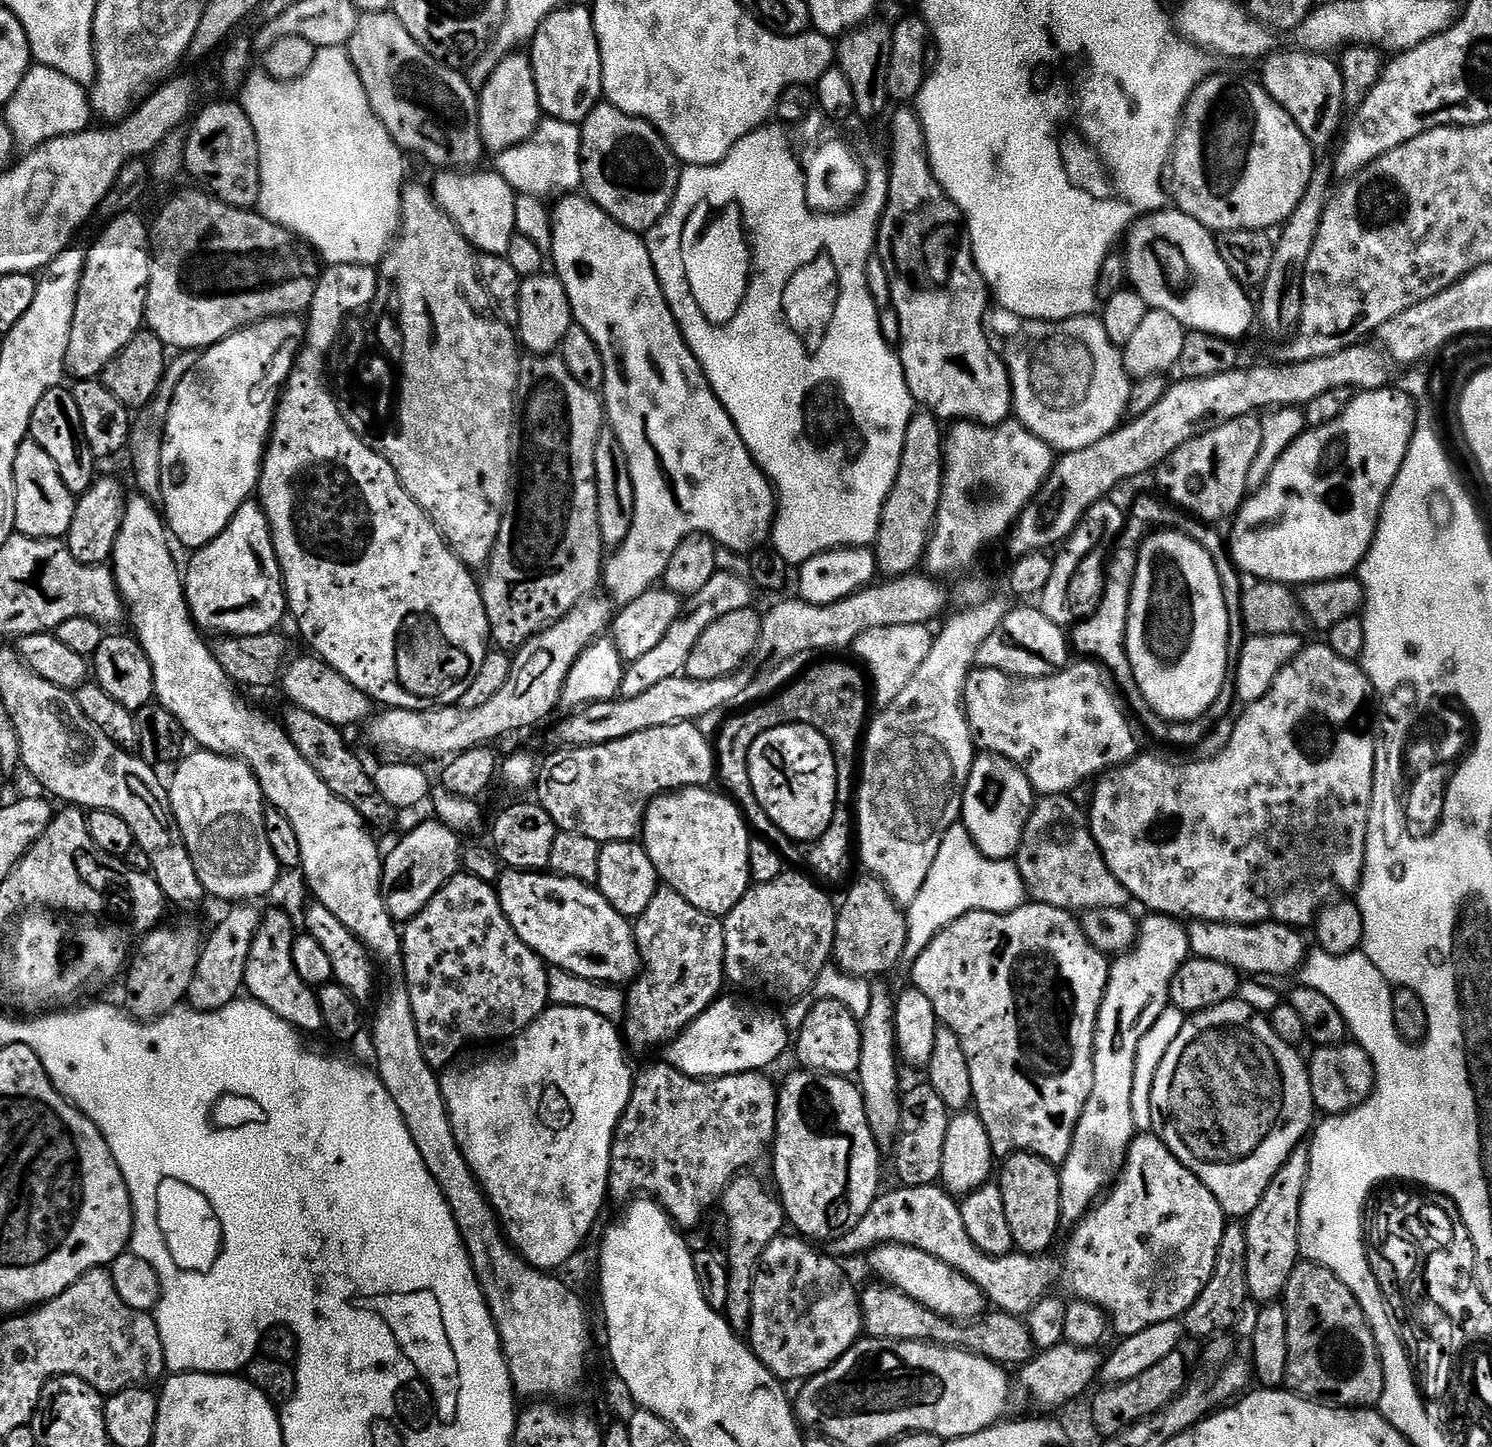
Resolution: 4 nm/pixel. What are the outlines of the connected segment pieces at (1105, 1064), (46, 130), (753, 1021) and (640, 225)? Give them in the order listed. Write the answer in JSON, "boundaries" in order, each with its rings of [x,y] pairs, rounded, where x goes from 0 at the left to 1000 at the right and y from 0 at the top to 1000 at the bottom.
{"boundaries":[[[[777,632],[767,632],[767,636],[765,635],[763,639],[763,650],[761,655],[758,658],[751,659],[745,664],[743,670],[743,683],[740,686],[740,692],[737,696],[737,700],[735,704],[735,717],[733,717],[733,726],[732,730],[733,731],[733,751],[731,753],[731,759],[728,762],[728,764],[725,767],[725,770],[721,776],[721,780],[718,784],[717,793],[713,801],[713,804],[710,805],[710,811],[710,845],[711,847],[721,847],[729,840],[731,836],[751,815],[753,809],[753,805],[756,804],[756,795],[759,793],[759,789],[763,784],[763,780],[760,775],[760,767],[759,766],[759,757],[760,756],[760,734],[763,731],[763,720],[765,720],[768,712],[771,712],[771,709],[773,709],[773,706],[776,706],[778,701],[784,695],[783,688],[784,687],[784,681],[787,679],[787,673],[790,670],[791,667],[794,666],[798,663],[798,656],[796,654],[796,645],[793,638],[789,637],[786,634],[779,633]]],[[[29,44],[19,46],[11,64],[2,73],[1,77],[1,83],[8,93],[9,100],[15,104],[27,102],[35,96],[56,91],[63,83],[60,62]]],[[[483,688],[462,708],[448,724],[447,735],[466,746],[480,746],[497,741],[507,741],[515,739],[529,723],[529,713],[526,705],[515,693],[501,688]]],[[[407,70],[400,72],[399,75],[391,82],[391,86],[388,86],[388,90],[390,123],[391,124],[390,130],[394,138],[397,138],[404,147],[409,148],[409,151],[414,152],[418,158],[422,158],[423,160],[434,162],[438,156],[442,154],[442,152],[446,148],[446,145],[453,133],[452,129],[454,129],[454,127],[448,127],[450,124],[445,124],[445,127],[444,127],[445,130],[442,133],[438,133],[438,135],[420,134],[420,133],[417,133],[417,131],[414,131],[414,130],[412,130],[410,127],[406,126],[406,123],[403,122],[403,111],[409,105],[412,97],[414,97],[414,95],[417,95],[420,93],[424,93],[424,91],[429,93],[429,94],[433,94],[436,98],[438,98],[440,102],[442,104],[442,106],[449,104],[449,101],[444,96],[442,91],[438,86],[434,86],[427,80],[420,79]]]]}

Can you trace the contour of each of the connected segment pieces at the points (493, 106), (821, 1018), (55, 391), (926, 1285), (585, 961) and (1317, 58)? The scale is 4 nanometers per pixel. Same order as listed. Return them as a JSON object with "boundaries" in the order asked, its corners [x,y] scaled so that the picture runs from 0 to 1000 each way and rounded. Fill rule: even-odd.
{"boundaries":[[[[351,37],[340,39],[327,53],[324,60],[321,62],[320,68],[322,70],[322,92],[325,103],[332,106],[336,104],[342,104],[342,101],[347,101],[353,98],[358,93],[358,90],[362,86],[363,78],[361,70],[361,59],[358,57],[358,48],[356,41]]],[[[547,691],[545,697],[539,702],[536,714],[533,714],[532,726],[538,737],[546,741],[556,741],[560,744],[570,744],[576,740],[578,717],[576,705],[564,692],[561,691]]],[[[48,267],[34,268],[28,272],[28,278],[25,278],[21,284],[19,298],[20,303],[25,305],[31,314],[34,314],[36,322],[39,322],[39,328],[42,328],[42,333],[44,333],[48,341],[56,341],[62,337],[66,329],[66,316],[60,311],[60,305],[58,305],[58,297],[55,297],[55,286],[52,286],[52,278],[50,278]]],[[[603,860],[590,861],[584,866],[584,876],[591,882],[596,882],[597,887],[607,895],[628,907],[633,912],[651,914],[659,910],[661,907],[661,895],[659,891],[650,883],[640,879],[634,872],[626,869],[615,862],[604,862]]],[[[338,601],[331,613],[347,648],[369,668],[411,681],[417,681],[427,674],[430,666],[424,639],[406,623],[401,614],[367,602],[348,601]]],[[[868,35],[858,36],[856,39],[851,38],[847,42],[846,57],[847,62],[854,68],[854,70],[857,70],[857,73],[859,73],[859,76],[862,76],[865,82],[867,82],[870,90],[873,90],[875,95],[879,99],[880,103],[885,104],[895,93],[899,93],[899,86],[901,85],[901,52],[898,50],[897,44],[889,38]]]]}

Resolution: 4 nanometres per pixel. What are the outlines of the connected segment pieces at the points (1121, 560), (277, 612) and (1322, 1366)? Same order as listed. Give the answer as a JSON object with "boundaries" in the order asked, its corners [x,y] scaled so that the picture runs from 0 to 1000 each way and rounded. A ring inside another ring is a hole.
{"boundaries":[[[[751,375],[745,382],[741,390],[740,410],[736,422],[729,428],[725,428],[717,437],[718,447],[721,450],[722,448],[727,453],[725,454],[732,457],[736,457],[737,461],[742,465],[746,473],[749,473],[750,471],[751,464],[756,464],[756,467],[760,469],[760,463],[757,460],[756,447],[755,446],[755,438],[756,437],[756,422],[757,422],[757,413],[759,413],[759,403],[761,399],[761,392],[764,388],[764,383],[761,378],[758,379],[757,377],[753,376]],[[739,440],[740,448],[737,446],[737,442]]],[[[167,347],[162,350],[158,353],[157,358],[154,358],[154,361],[151,364],[151,366],[149,366],[149,369],[146,369],[146,372],[143,372],[137,379],[132,379],[128,382],[127,387],[125,395],[123,396],[123,413],[126,414],[126,420],[129,423],[129,428],[131,429],[132,434],[139,437],[148,437],[147,439],[150,441],[157,440],[172,440],[173,438],[178,438],[183,435],[187,435],[188,433],[188,428],[192,426],[192,410],[190,408],[190,401],[188,399],[188,389],[185,385],[184,380],[184,375],[182,374],[182,367],[180,363],[180,359],[176,351],[174,348]],[[146,388],[153,388],[153,391],[157,393],[155,399],[158,399],[158,412],[139,412],[139,394],[137,394],[135,397],[135,390],[141,390],[141,398],[142,398],[142,391],[145,391]]],[[[879,872],[869,873],[869,877],[865,880],[865,886],[862,886],[861,895],[859,896],[861,907],[862,908],[862,927],[863,928],[863,943],[862,944],[862,952],[861,956],[863,961],[867,962],[875,968],[881,968],[887,969],[891,972],[908,972],[910,973],[917,973],[924,971],[927,961],[927,943],[922,942],[922,936],[920,934],[920,924],[915,918],[917,914],[914,907],[915,902],[901,888],[899,883],[897,883],[891,876],[887,876],[885,874]]]]}

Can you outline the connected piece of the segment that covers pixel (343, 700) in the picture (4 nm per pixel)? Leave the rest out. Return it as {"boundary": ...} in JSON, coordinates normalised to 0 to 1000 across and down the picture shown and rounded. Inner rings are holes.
{"boundary":[[[207,453],[196,458],[189,467],[189,476],[194,481],[195,486],[202,491],[208,491],[208,493],[213,493],[213,496],[218,496],[218,499],[226,502],[231,500],[241,500],[243,498],[249,498],[251,484],[246,481],[237,471],[229,469],[227,463],[224,463],[216,456]]]}

